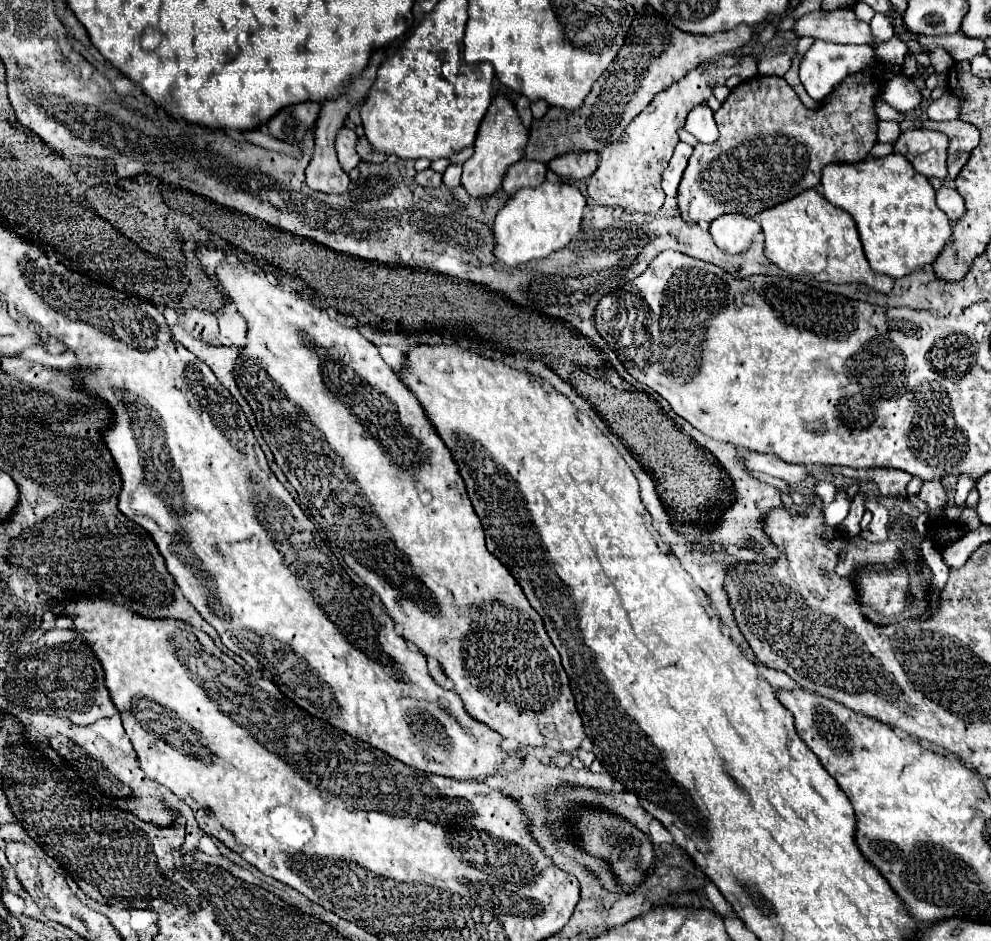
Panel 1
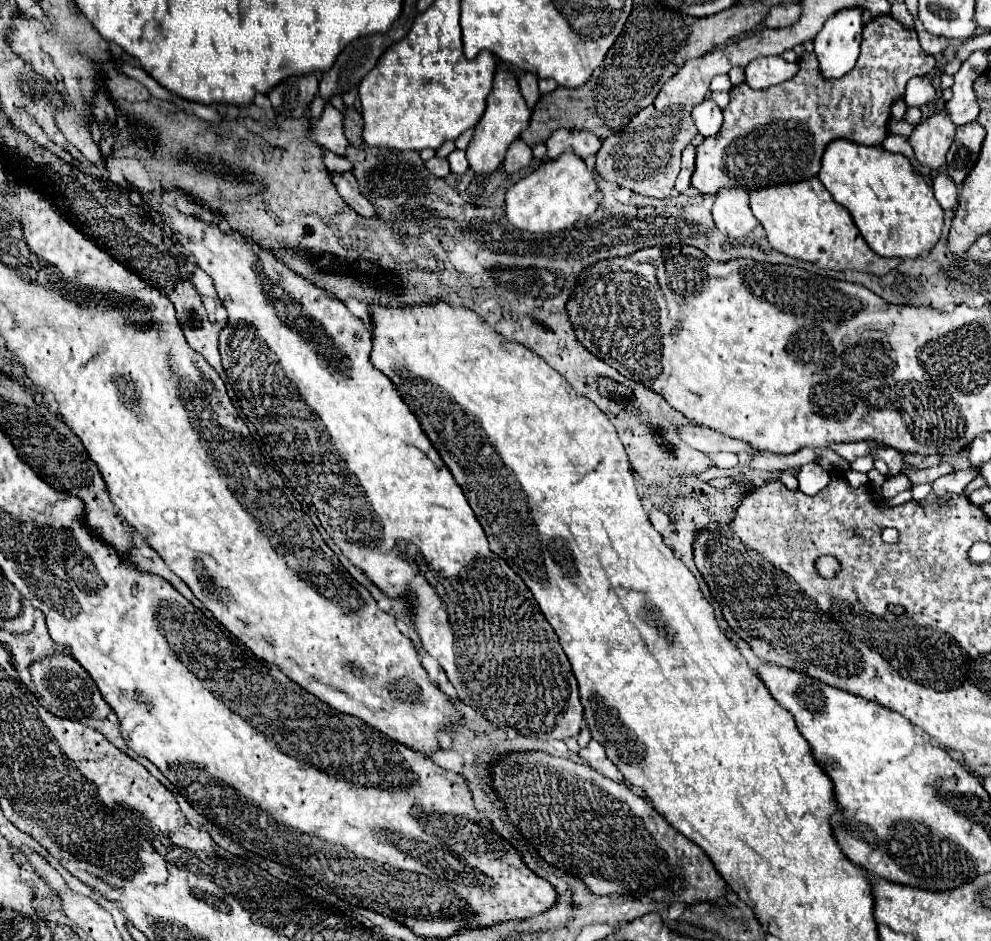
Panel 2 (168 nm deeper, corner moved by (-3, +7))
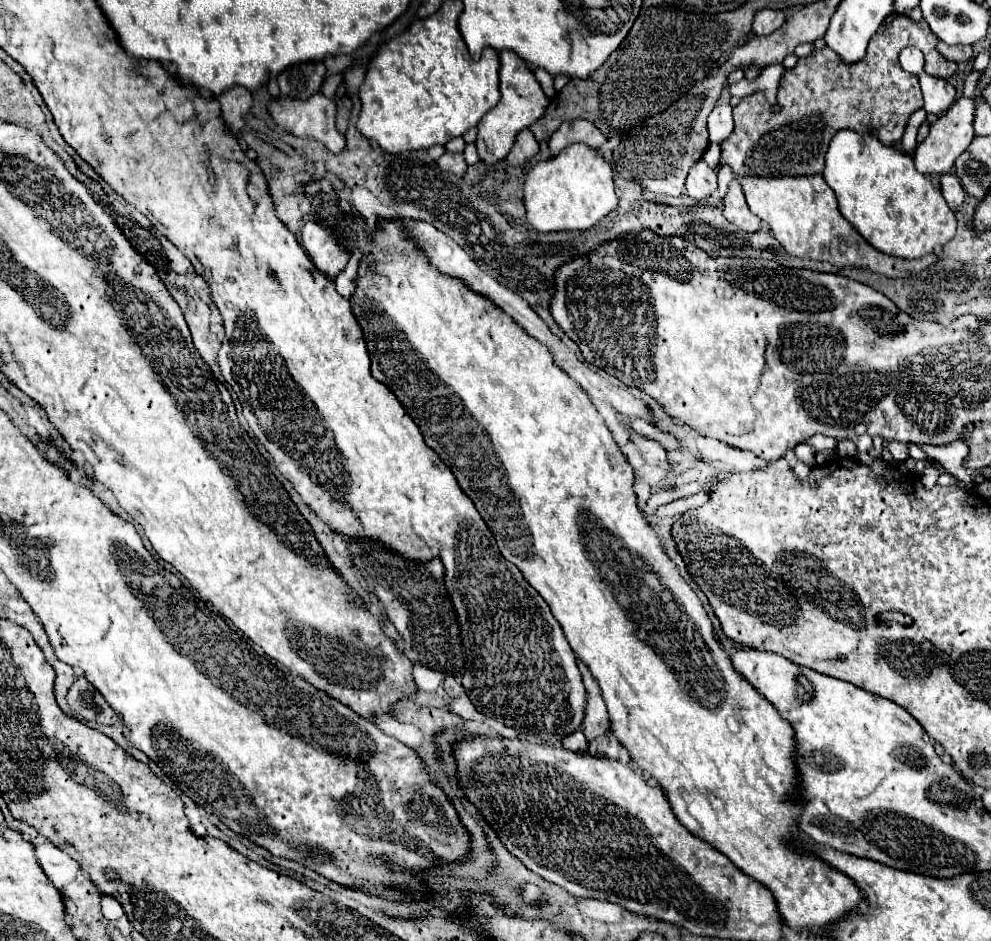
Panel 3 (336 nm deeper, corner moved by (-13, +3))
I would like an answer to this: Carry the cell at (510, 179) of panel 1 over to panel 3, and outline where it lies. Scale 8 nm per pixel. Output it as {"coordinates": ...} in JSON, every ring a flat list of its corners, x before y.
{"coordinates":[[523,129,523,131,517,135,517,139,515,139,515,145,513,145,513,149,509,151,507,161,509,161,511,165,523,165,523,163,527,163,531,157,535,157,537,151,539,151,539,143,535,141,531,129]]}

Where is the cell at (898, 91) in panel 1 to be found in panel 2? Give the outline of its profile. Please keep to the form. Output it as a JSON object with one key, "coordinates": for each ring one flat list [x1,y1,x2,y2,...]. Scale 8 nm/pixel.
{"coordinates":[[927,75,909,79,907,89,905,89,905,95,903,95,903,99,905,99,905,103,909,107,927,105,933,97,935,97,935,87,933,87,933,83,931,83,931,79]]}

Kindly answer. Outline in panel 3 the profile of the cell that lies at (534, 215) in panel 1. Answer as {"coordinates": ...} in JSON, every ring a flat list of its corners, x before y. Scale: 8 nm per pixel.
{"coordinates":[[571,145,559,155,539,161,525,179,527,221,541,233,589,229,617,207,613,169,603,155,591,147]]}

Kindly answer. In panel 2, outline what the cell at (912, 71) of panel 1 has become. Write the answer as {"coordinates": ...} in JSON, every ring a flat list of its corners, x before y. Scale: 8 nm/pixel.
{"coordinates":[[875,17,863,29,861,55,857,65,843,77,825,81,819,75,817,59,813,53,805,53,799,61,799,73,779,85,767,89,753,89,741,83,729,91,731,101,723,109,723,127,717,135,705,137,705,141,695,149,695,171,691,177,691,187,701,195,715,197,721,187,741,187,745,191,755,191,771,185,789,185,809,177,815,177,821,169,821,157,825,147,835,139,847,139,859,145,877,147,887,137,887,121,891,117,891,103,903,97,905,85,911,77,927,75,935,67,935,59,927,55,915,31,901,27,893,17]]}

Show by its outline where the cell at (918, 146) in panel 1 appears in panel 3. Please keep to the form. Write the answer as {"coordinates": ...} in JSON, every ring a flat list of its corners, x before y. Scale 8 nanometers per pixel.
{"coordinates":[[967,97,957,99,949,107,949,111,945,111,943,115,937,117,937,121,931,125,931,131,925,137,925,141,917,145,915,155,913,155,915,167,921,173,929,173,929,175,943,175,943,173,947,173,953,167,955,159,969,147,971,139,975,137,973,117,975,117,975,103,973,103,973,99,967,99]]}

